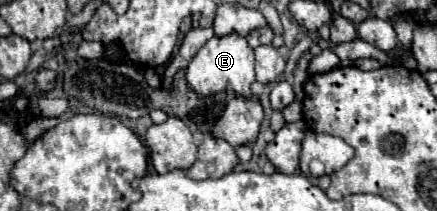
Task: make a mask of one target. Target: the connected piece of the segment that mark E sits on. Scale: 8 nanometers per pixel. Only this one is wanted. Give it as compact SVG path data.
M236 33L228 37L212 37L186 67L186 83L202 97L212 97L214 93L236 93L240 97L254 97L250 85L254 83L254 51L248 47L246 37Z

